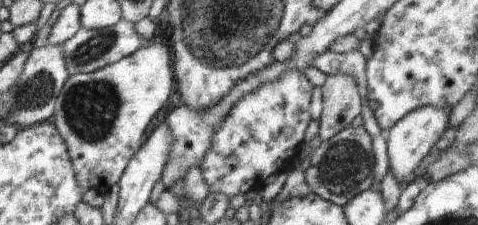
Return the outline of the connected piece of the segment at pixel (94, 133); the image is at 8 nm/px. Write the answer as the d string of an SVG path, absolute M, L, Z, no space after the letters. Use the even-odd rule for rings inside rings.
M143 44L135 53L120 59L115 64L104 66L88 74L73 74L67 78L56 99L51 121L55 124L75 170L77 185L86 191L91 187L101 193L118 183L129 160L143 145L144 136L157 120L157 115L171 95L173 73L167 46Z

